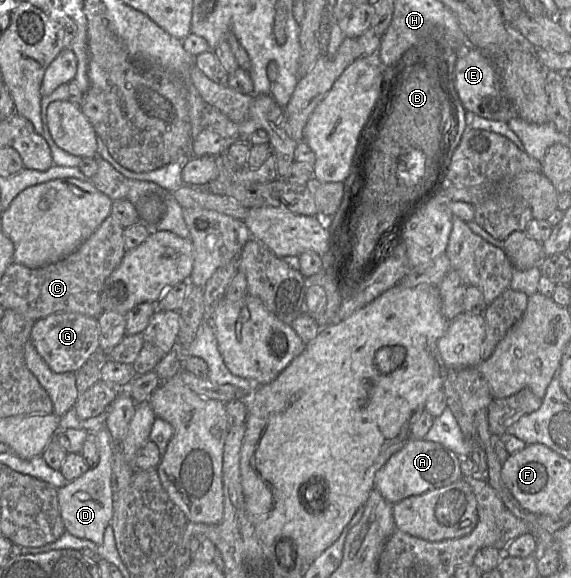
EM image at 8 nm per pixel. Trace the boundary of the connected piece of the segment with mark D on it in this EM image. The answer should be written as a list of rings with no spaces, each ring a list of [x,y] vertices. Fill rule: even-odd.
[[[105,426],[94,433],[96,435],[95,444],[99,453],[98,464],[80,477],[59,488],[58,503],[65,531],[75,537],[90,540],[100,545],[103,542],[104,531],[113,514],[111,457],[115,450],[115,444]]]

